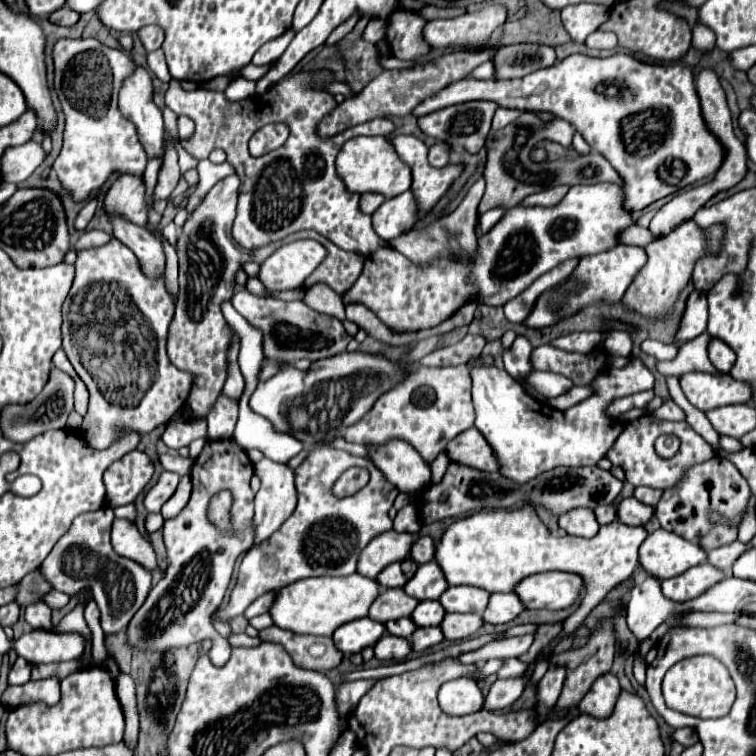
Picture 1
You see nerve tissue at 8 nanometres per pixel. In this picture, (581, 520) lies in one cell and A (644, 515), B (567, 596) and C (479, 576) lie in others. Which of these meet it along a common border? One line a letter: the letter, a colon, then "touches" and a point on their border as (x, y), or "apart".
A: apart
B: apart
C: touches (585, 537)

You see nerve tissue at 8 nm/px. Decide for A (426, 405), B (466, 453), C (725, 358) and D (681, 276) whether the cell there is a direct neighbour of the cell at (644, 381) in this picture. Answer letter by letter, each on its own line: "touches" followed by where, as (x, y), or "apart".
A: touches (471, 394)
B: touches (489, 445)
C: apart
D: apart

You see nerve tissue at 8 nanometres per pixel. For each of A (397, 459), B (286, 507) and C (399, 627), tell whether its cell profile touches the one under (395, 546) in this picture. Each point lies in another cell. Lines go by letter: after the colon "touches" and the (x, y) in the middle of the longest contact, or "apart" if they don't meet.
A: apart
B: apart
C: apart

